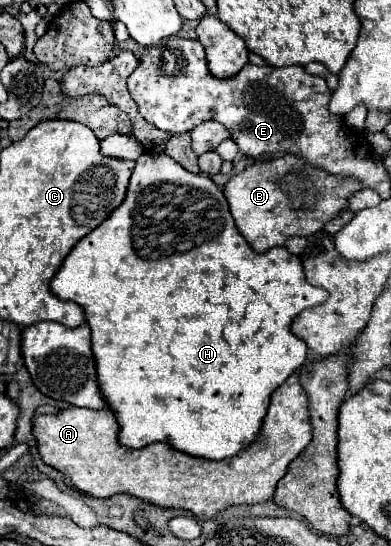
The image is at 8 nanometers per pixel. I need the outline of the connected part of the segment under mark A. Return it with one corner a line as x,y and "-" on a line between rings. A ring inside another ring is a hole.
292,374
272,394
268,414
264,418
260,438
228,460
204,460
176,448
156,442
142,450
118,444
120,424
112,410
66,408
58,414
38,416
32,434
36,438
42,460
64,474
66,484
94,498
110,498
114,494
132,494
160,508
180,508
194,514
196,520
210,520
214,514
232,504
260,504
274,496
274,486
286,474
288,464
312,440
312,422
308,396

